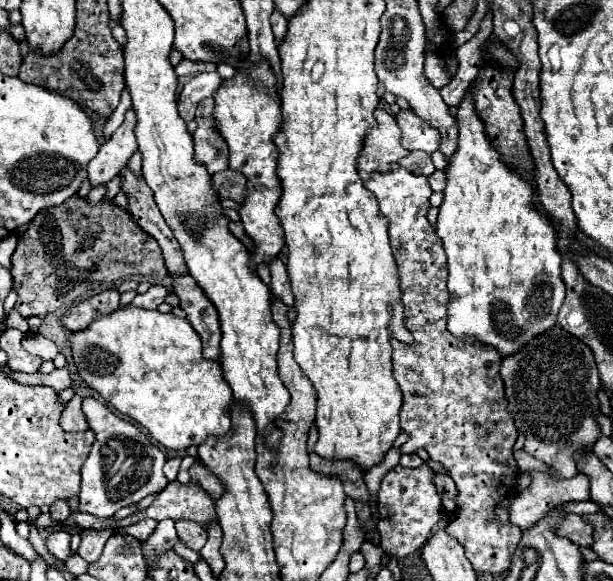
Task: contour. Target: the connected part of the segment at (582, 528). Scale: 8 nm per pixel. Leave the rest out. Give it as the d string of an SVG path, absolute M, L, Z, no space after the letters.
M564 514L564 524L556 526L556 534L568 536L578 546L590 546L592 544L592 532L594 532L594 528L578 514Z

